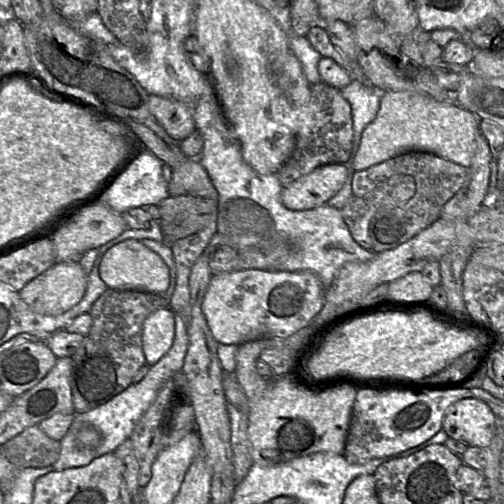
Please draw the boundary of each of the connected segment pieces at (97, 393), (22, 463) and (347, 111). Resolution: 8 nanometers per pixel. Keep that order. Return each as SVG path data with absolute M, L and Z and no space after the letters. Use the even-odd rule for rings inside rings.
M108 288L93 304L89 311L92 326L85 336L82 345L71 357L71 393L76 413L88 412L125 390L131 383L135 373L147 364L142 347L142 329L144 320L158 309L168 308L169 301L162 294L133 291L114 290Z
M38 425L24 430L1 446L5 458L19 468L43 468L53 465L59 458L61 443L48 437Z
M323 82L310 85L309 102L298 120L295 148L276 173L282 187L321 165L348 163L353 148L353 121L350 104L340 90Z

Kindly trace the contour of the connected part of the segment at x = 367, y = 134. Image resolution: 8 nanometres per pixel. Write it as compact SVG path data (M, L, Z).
M381 91L379 111L364 129L351 167L362 171L406 152L421 151L469 168L479 134L480 119L458 104L440 102L417 92Z

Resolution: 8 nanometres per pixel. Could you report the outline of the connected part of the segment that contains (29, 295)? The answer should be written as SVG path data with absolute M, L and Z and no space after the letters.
M56 262L20 291L22 300L36 313L56 316L78 304L88 276L79 262Z

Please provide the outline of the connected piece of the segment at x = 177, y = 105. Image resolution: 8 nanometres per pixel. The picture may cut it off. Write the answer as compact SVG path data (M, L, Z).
M149 94L148 108L168 135L177 141L183 141L195 130L192 112L182 101Z

